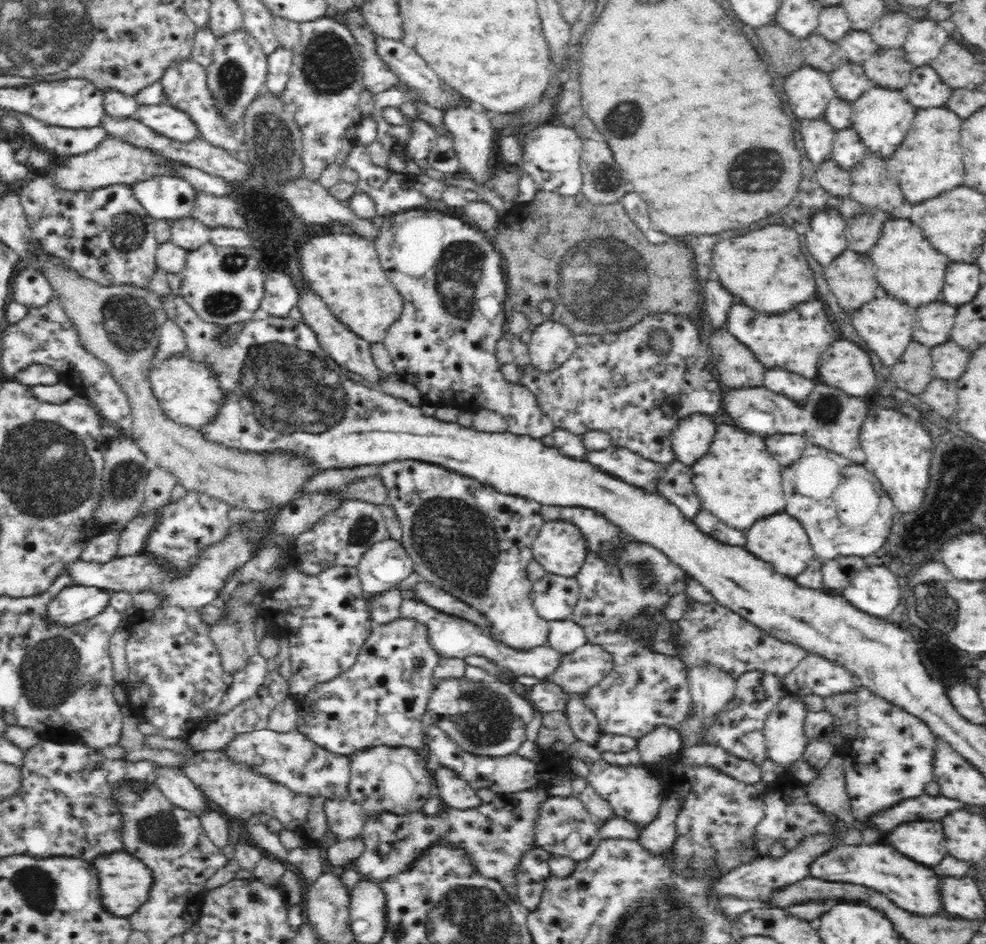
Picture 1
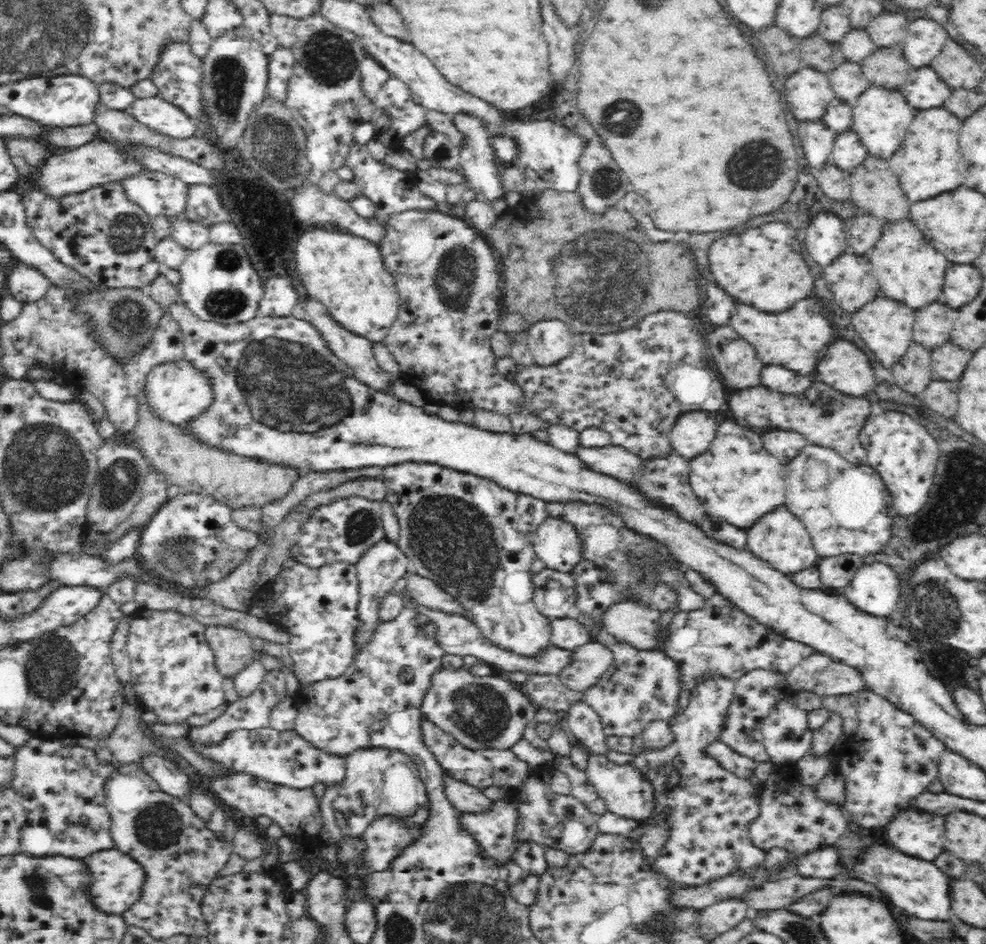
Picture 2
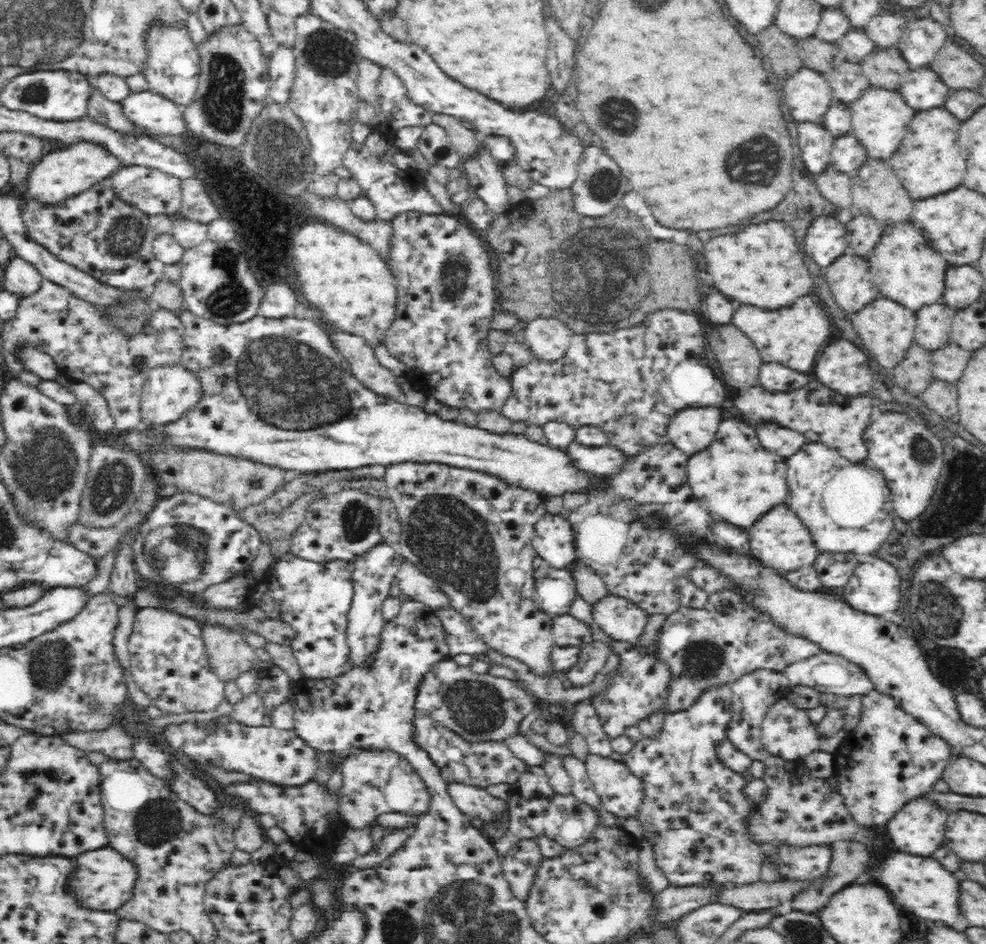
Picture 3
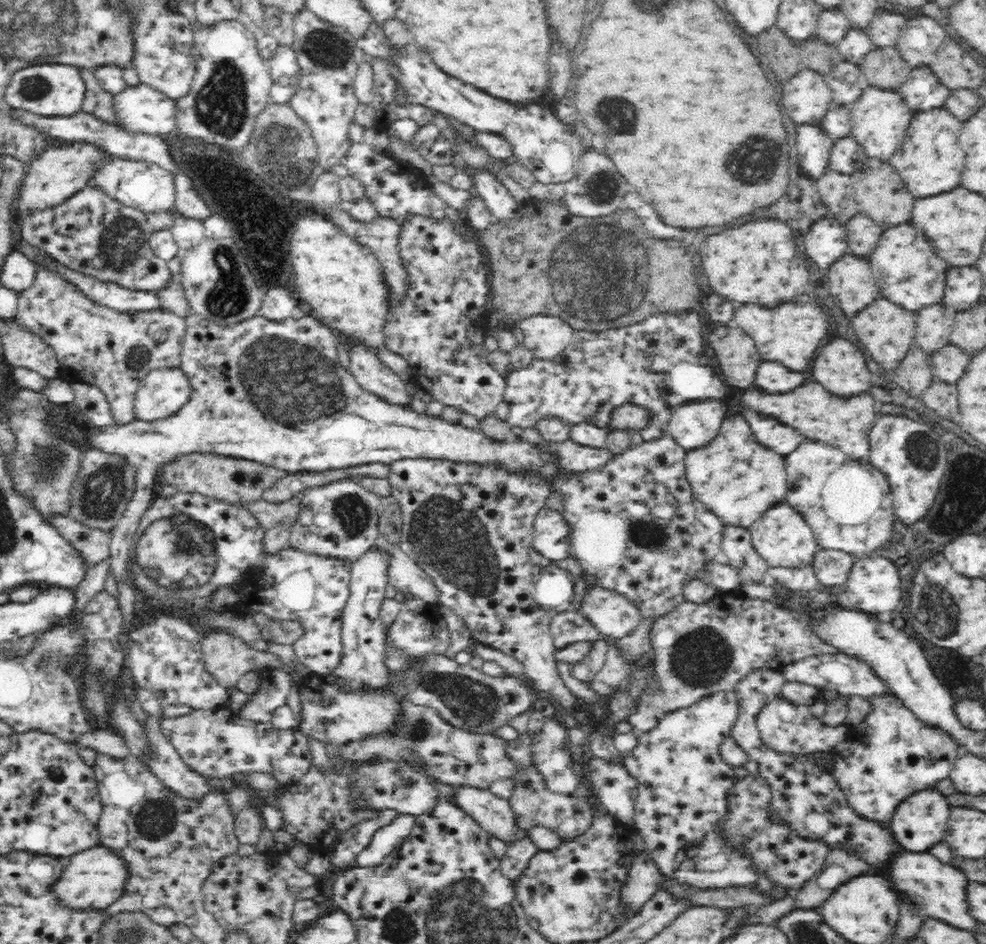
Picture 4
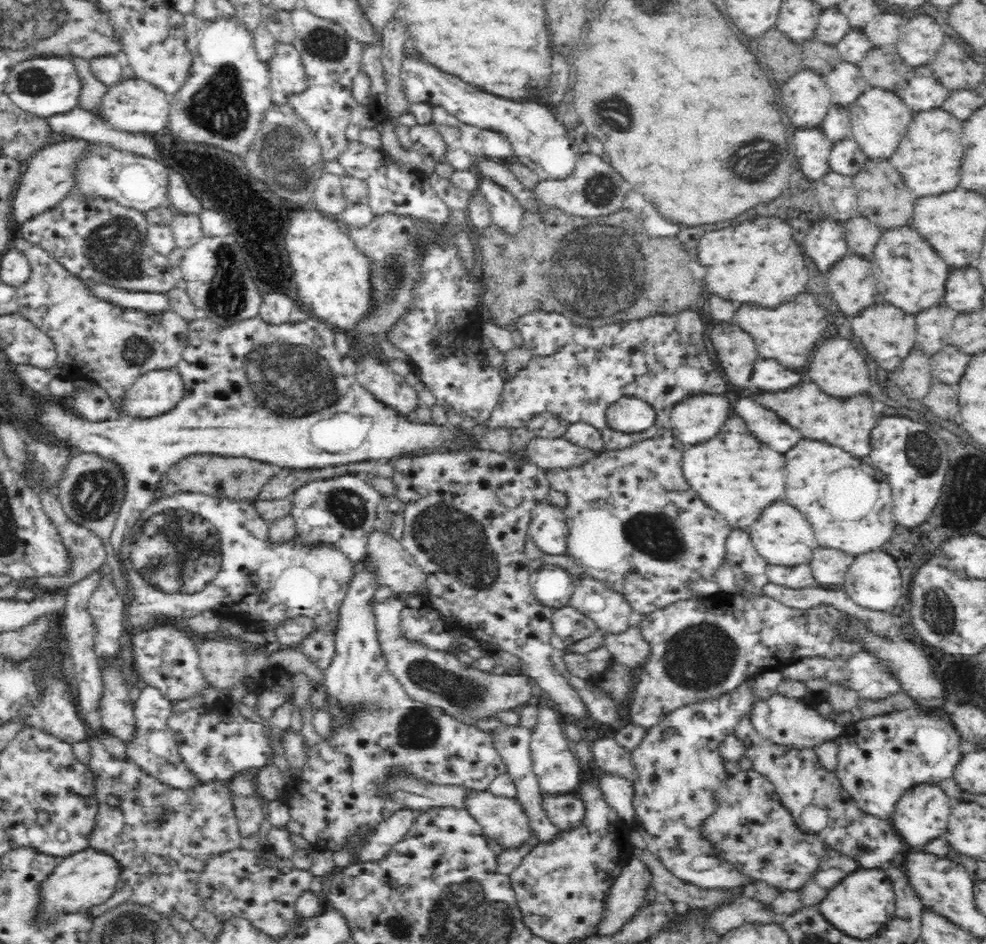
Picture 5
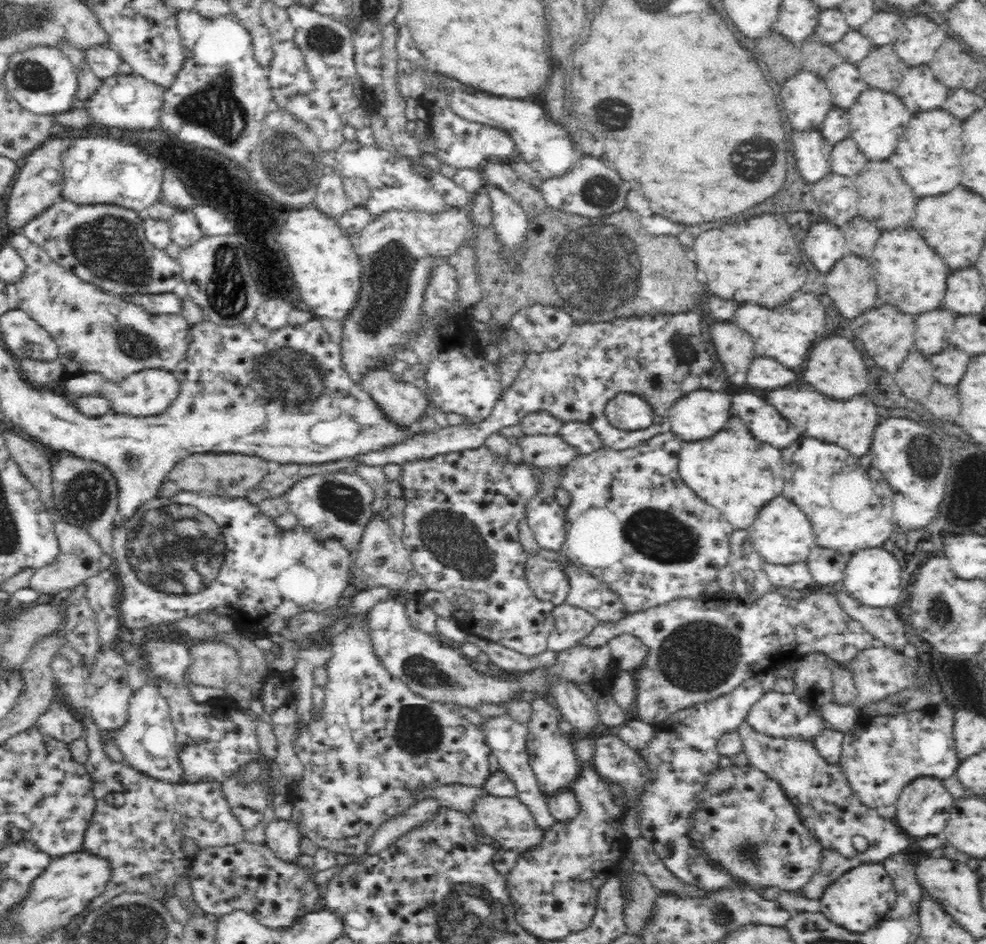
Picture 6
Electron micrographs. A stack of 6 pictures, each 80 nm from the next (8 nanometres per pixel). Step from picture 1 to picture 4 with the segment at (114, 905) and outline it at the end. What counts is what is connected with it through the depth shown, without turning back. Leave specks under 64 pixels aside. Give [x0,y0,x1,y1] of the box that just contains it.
[49,845,126,911]

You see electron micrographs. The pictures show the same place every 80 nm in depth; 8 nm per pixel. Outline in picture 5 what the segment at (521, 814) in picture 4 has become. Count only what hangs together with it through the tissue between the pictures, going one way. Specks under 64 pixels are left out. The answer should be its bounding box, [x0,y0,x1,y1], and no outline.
[542,793,586,831]

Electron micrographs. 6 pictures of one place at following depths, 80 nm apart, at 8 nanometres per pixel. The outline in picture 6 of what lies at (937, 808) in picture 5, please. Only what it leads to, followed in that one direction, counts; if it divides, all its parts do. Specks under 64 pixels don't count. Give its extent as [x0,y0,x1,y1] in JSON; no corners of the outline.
[894,775,954,838]

